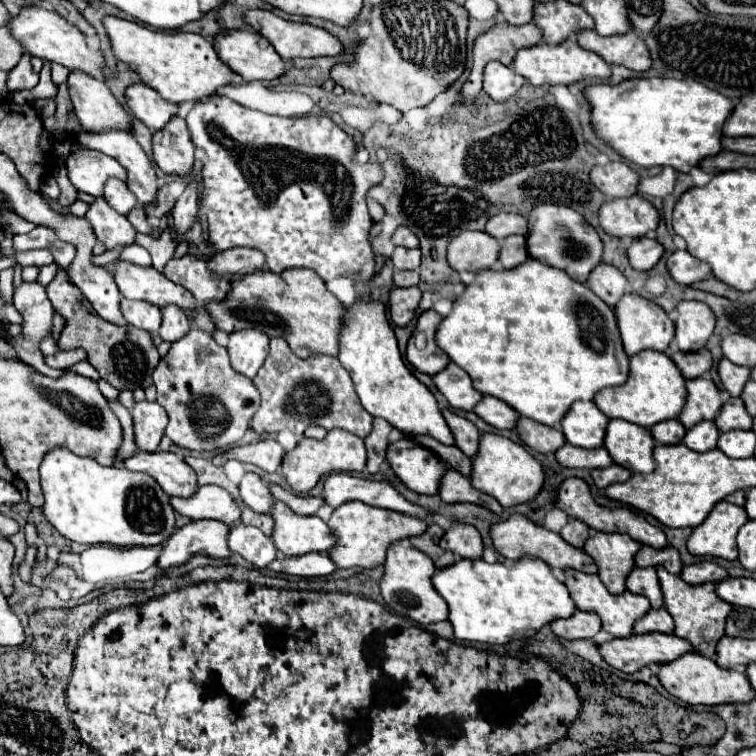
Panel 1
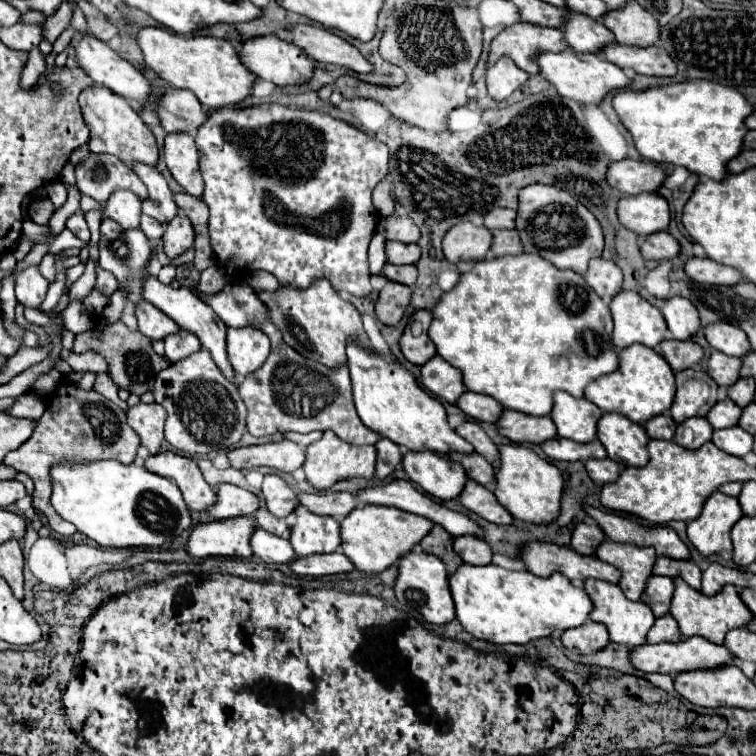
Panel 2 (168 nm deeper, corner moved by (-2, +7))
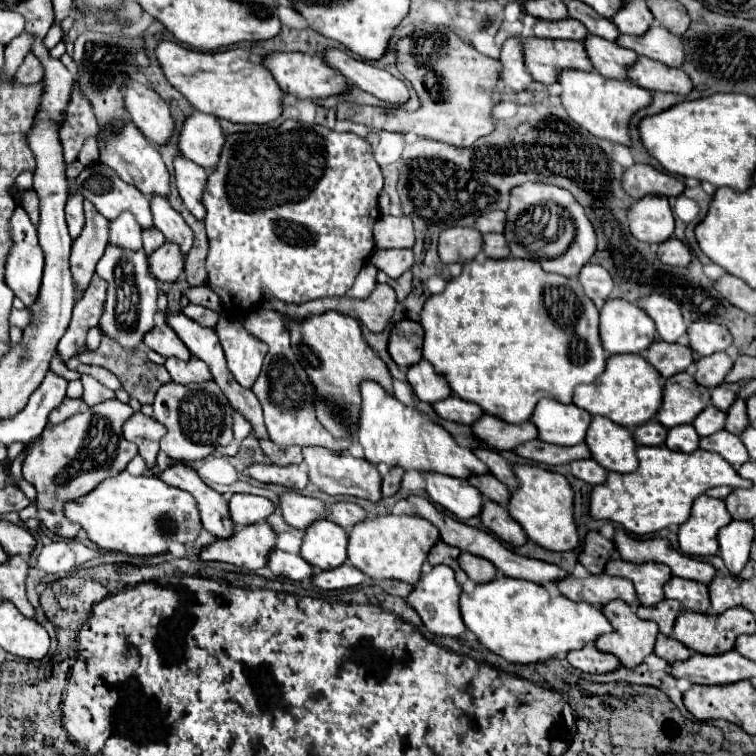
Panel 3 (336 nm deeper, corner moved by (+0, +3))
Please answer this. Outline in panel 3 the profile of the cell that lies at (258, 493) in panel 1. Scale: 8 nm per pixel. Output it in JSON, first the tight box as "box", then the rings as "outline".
{"box":[281,492,329,530],"outline":[[[299,492],[281,494],[281,510],[283,510],[285,522],[299,530],[305,530],[317,520],[329,518],[329,508],[321,500],[307,498]]]}

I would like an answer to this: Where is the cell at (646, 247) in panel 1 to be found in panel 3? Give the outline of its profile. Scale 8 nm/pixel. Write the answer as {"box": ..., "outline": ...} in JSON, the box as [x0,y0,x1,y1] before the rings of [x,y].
{"box":[657,238,691,266],"outline":[[[669,238],[667,242],[659,244],[657,254],[659,254],[661,262],[665,262],[669,266],[689,266],[689,262],[691,262],[689,248],[677,238]]]}

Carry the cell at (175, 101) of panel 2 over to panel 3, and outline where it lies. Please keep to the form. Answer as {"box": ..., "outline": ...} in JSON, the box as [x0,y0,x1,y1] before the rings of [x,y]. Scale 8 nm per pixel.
{"box":[179,112,225,174],"outline":[[[195,112],[185,120],[179,142],[183,156],[197,162],[207,170],[207,174],[211,174],[211,170],[217,168],[217,160],[225,144],[225,134],[215,116]]]}

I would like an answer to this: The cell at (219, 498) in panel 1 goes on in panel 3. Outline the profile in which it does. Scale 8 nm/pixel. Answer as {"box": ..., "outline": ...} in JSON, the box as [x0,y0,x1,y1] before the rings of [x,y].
{"box":[229,494,275,528],"outline":[[[233,494],[229,500],[229,510],[235,522],[235,528],[245,528],[249,524],[261,522],[267,516],[275,512],[275,506],[271,500],[253,496],[253,494]]]}

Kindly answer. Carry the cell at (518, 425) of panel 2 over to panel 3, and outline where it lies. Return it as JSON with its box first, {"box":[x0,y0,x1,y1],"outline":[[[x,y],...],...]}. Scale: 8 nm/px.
{"box":[471,414,537,450],"outline":[[[483,414],[477,422],[473,422],[471,430],[493,450],[515,450],[519,444],[529,442],[537,436],[537,428],[533,426],[533,422],[509,426],[499,418],[489,418],[489,414]]]}

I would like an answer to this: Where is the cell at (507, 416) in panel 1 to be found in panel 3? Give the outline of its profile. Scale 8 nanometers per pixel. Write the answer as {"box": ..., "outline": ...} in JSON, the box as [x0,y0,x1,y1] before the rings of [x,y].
{"box":[433,396,483,424],"outline":[[[453,396],[435,402],[433,410],[443,420],[451,420],[457,424],[473,424],[483,414],[483,410],[479,406],[473,406],[469,402],[461,402],[459,398],[453,398]]]}

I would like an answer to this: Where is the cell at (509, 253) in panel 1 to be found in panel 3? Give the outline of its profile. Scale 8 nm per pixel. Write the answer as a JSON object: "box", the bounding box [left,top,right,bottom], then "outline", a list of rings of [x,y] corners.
{"box":[483,234,509,258],"outline":[[[485,234],[483,236],[483,252],[487,258],[507,258],[509,246],[503,234]]]}

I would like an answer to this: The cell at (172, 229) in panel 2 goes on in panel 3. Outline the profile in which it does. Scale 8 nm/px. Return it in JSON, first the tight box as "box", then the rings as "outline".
{"box":[149,242,185,282],"outline":[[[165,242],[157,252],[149,256],[149,272],[159,282],[175,282],[183,270],[183,262],[185,258],[181,258],[181,250]]]}

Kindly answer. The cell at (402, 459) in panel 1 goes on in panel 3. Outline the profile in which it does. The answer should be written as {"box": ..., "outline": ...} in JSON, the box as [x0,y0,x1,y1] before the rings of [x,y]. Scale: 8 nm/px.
{"box":[423,474,483,520],"outline":[[[423,474],[427,482],[427,494],[433,502],[455,514],[459,520],[467,520],[481,514],[483,496],[467,480],[441,478],[441,474]]]}

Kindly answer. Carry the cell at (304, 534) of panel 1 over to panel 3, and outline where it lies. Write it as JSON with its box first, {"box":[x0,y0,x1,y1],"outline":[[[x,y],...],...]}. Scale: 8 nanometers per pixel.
{"box":[301,520,347,570],"outline":[[[319,520],[305,530],[301,556],[319,570],[333,570],[347,562],[347,532],[329,520]]]}

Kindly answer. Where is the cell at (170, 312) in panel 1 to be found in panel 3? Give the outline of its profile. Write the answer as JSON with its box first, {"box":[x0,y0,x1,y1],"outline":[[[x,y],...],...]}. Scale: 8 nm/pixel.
{"box":[165,358,211,386],"outline":[[[167,358],[165,368],[169,370],[173,382],[183,384],[183,386],[185,384],[201,384],[201,382],[211,380],[209,368],[197,358],[191,358],[189,362],[181,362],[179,358]]]}

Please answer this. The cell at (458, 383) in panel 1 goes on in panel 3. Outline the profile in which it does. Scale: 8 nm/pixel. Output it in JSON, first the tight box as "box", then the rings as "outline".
{"box":[407,360,449,404],"outline":[[[419,360],[417,364],[407,368],[407,382],[411,384],[417,398],[423,402],[433,404],[449,396],[449,386],[445,386],[445,378],[437,378],[437,372],[425,360]]]}

